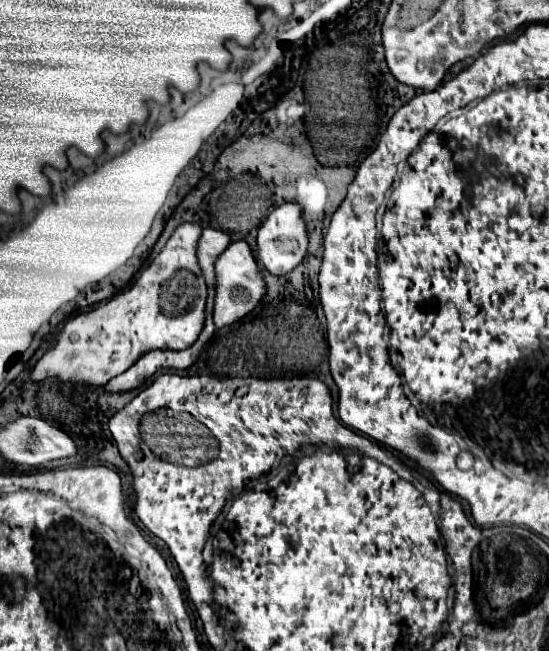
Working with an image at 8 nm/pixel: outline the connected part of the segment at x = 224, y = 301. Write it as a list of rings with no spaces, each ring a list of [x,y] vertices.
[[[244,240],[228,244],[228,248],[216,258],[214,272],[216,272],[214,324],[218,328],[222,328],[222,326],[228,326],[228,324],[240,320],[248,312],[252,312],[256,308],[256,304],[262,300],[266,288],[264,288],[264,280],[262,280],[262,274],[258,270],[258,264],[252,256],[252,250]]]

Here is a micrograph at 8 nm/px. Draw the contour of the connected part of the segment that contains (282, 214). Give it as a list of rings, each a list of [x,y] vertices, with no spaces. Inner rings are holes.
[[[284,204],[280,208],[276,208],[266,220],[264,224],[260,226],[258,230],[258,260],[260,264],[270,272],[270,274],[276,274],[276,276],[282,276],[282,274],[288,274],[290,270],[294,270],[306,250],[308,250],[308,238],[306,238],[306,224],[300,216],[300,208],[296,204]]]

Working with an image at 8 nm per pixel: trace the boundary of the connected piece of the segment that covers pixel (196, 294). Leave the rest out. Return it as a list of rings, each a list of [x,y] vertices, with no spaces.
[[[180,224],[164,250],[130,288],[65,322],[56,346],[38,360],[32,378],[60,376],[64,382],[104,386],[116,374],[128,370],[130,362],[146,350],[184,350],[184,346],[190,346],[202,330],[208,294],[196,262],[200,232],[198,224]]]

